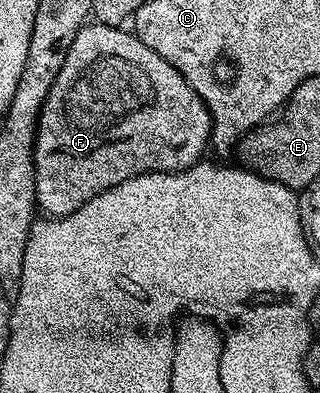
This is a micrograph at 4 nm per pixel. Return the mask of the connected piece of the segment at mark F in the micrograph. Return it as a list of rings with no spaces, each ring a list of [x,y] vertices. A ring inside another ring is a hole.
[[[97,21],[84,25],[78,32],[78,36],[74,36],[74,44],[70,44],[70,52],[66,52],[66,64],[62,64],[62,72],[58,72],[58,80],[54,80],[54,88],[50,88],[44,101],[40,123],[36,125],[36,144],[32,151],[32,159],[36,165],[35,205],[39,209],[41,206],[44,209],[41,211],[45,215],[57,218],[66,216],[82,208],[86,200],[106,192],[106,188],[114,188],[114,184],[122,184],[122,180],[130,180],[139,174],[147,174],[154,170],[174,174],[177,170],[190,168],[205,157],[204,149],[206,151],[209,149],[212,137],[212,117],[206,104],[198,96],[198,92],[194,92],[194,88],[190,88],[186,79],[166,60],[162,60],[158,52],[146,48],[146,44],[142,44],[142,40],[136,37],[135,33],[128,31],[127,34],[126,31],[127,29],[119,26],[104,26]]]

